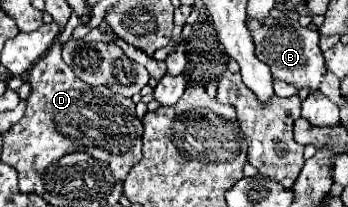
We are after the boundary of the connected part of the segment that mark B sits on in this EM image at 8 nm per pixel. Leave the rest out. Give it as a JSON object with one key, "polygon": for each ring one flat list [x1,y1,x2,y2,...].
{"polygon":[[263,18,263,20,247,20,251,36,255,40,255,54,259,60,269,64,273,76,277,80,285,80,293,84,297,90,309,88,311,92,319,90,319,84,327,72,323,52,319,48,319,32,311,28,303,28,295,18]]}

